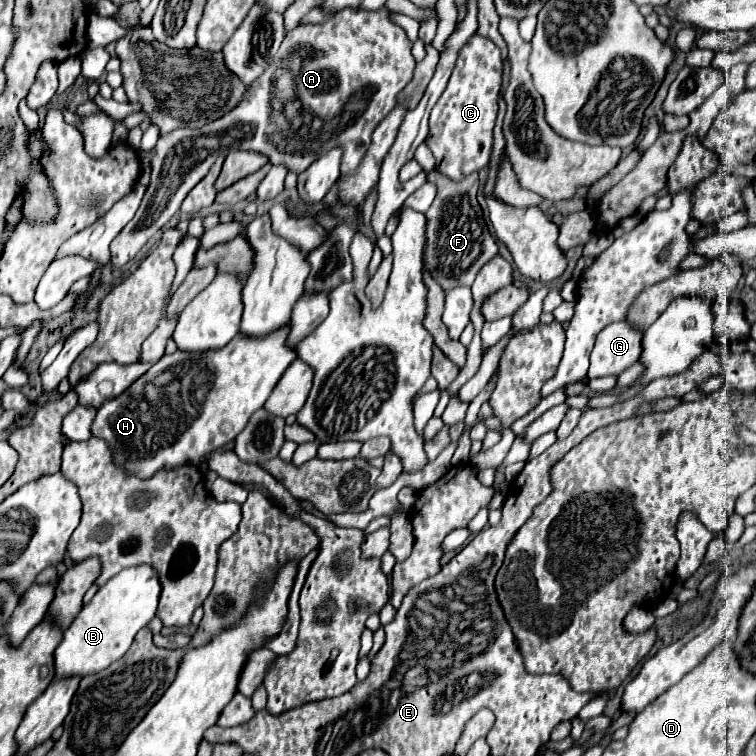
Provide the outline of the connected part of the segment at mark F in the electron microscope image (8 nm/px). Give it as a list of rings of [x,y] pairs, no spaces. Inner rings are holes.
[[[430,170],[426,172],[426,182],[432,182],[438,188],[434,202],[426,212],[428,272],[432,272],[432,276],[444,290],[460,284],[472,286],[472,280],[482,270],[482,266],[488,264],[498,254],[498,246],[488,232],[482,208],[476,200],[478,174],[470,174],[464,180],[456,182],[436,170]]]

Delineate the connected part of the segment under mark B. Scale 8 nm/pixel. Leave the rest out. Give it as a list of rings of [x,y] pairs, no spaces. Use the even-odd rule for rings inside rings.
[[[148,564],[124,568],[122,572],[112,576],[104,586],[100,586],[94,598],[82,606],[80,614],[64,630],[64,640],[54,652],[54,678],[94,674],[120,660],[128,652],[136,632],[148,626],[148,622],[156,616],[160,590],[162,586],[158,580],[158,572]]]

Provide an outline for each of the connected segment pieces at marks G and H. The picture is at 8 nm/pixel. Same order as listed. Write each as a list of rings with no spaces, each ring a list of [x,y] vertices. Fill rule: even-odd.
[[[626,320],[606,326],[594,344],[590,354],[588,378],[618,376],[630,368],[642,354],[642,332],[632,328]]]
[[[290,324],[266,336],[236,334],[236,338],[232,338],[220,350],[206,352],[178,350],[174,354],[164,354],[142,376],[142,380],[136,380],[136,384],[128,388],[128,392],[102,404],[102,408],[96,412],[92,434],[96,438],[108,440],[116,462],[140,478],[148,478],[160,468],[174,468],[188,462],[198,464],[202,456],[232,442],[244,430],[244,424],[248,424],[252,412],[264,406],[270,392],[282,378],[284,370],[298,358],[296,350],[286,346],[288,332]]]

